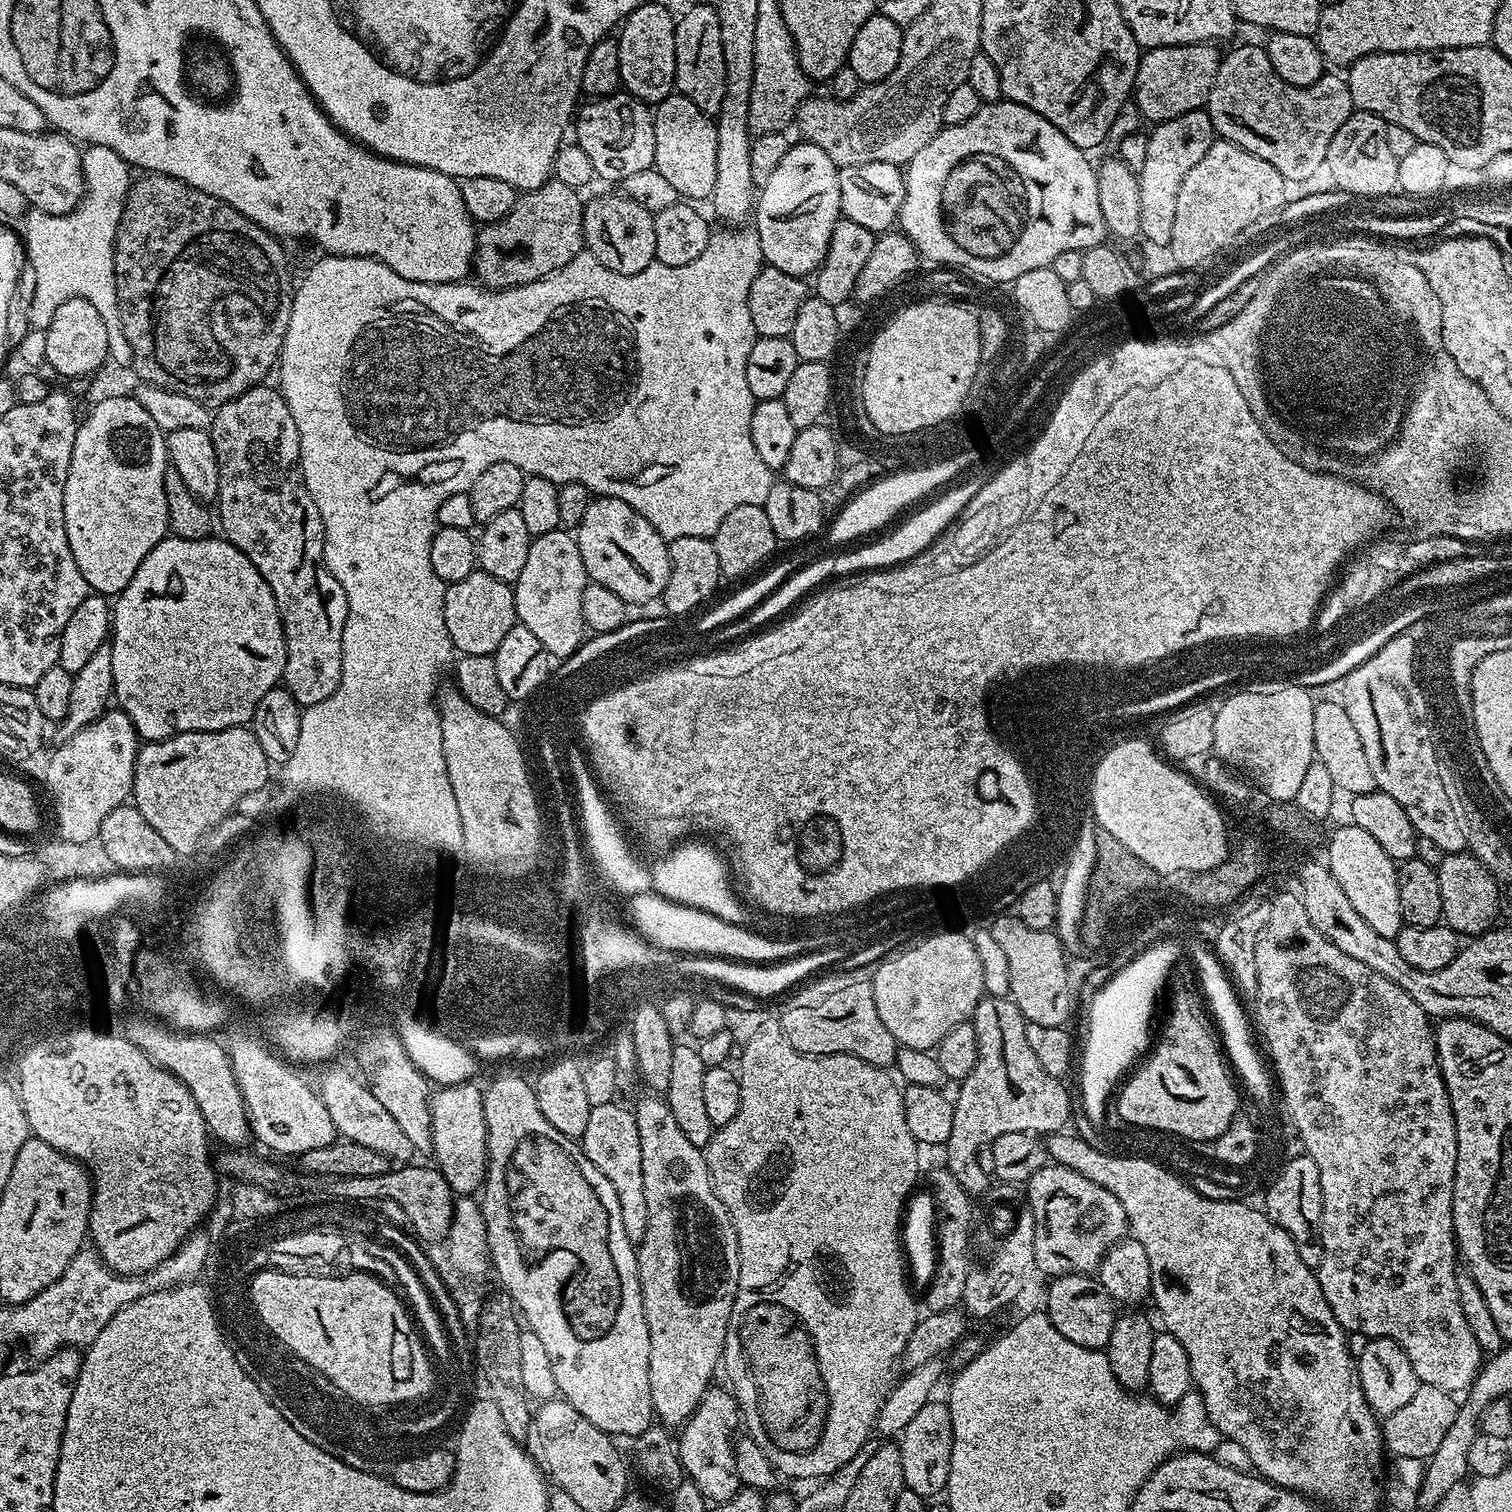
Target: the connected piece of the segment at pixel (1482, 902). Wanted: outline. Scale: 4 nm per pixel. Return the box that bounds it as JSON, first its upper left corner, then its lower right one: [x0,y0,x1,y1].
[1436,850,1502,938]

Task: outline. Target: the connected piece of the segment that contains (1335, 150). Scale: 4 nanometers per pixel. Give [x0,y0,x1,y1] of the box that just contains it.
[1326,110,1398,198]

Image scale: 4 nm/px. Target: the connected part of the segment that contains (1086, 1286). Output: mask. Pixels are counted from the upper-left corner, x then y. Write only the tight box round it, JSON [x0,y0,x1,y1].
[1048,1274,1118,1349]

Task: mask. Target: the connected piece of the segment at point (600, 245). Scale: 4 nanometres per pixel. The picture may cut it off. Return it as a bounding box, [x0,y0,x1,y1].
[584,196,656,274]

